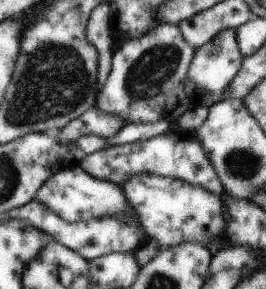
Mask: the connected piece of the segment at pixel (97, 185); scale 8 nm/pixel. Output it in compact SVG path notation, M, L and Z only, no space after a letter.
M71 166L52 174L48 182L40 188L34 200L44 203L50 207L57 215L61 215L65 221L76 223L77 221L87 221L91 218L112 218L112 216L122 216L128 214L132 218L139 219L134 206L128 204L128 198L124 196L124 190L117 184L92 178L83 167Z

